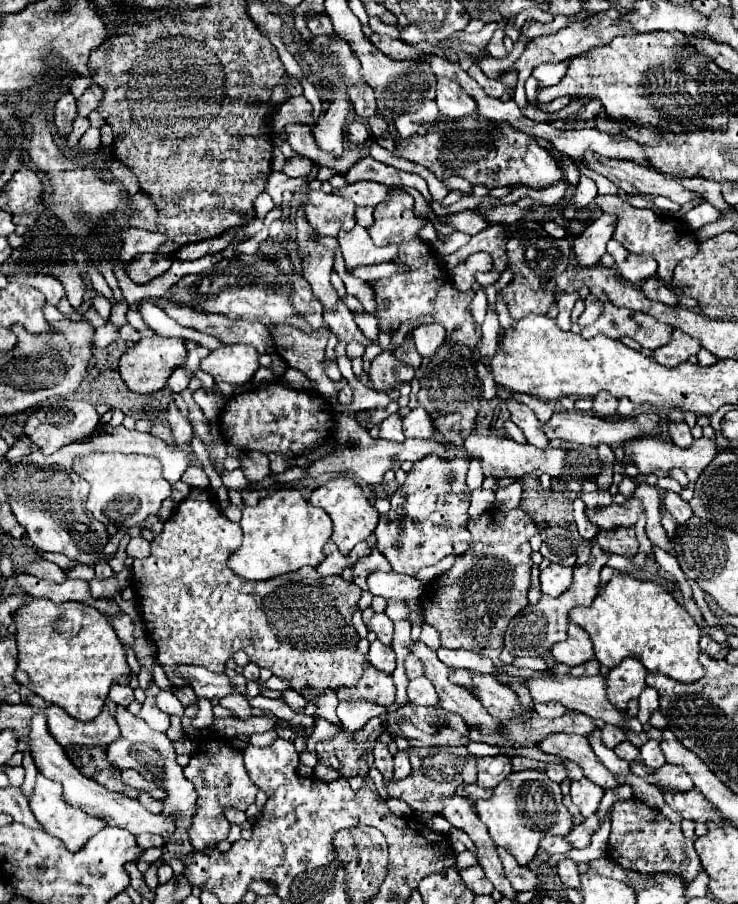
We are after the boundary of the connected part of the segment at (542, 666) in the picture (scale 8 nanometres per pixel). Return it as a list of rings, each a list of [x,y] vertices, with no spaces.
[[[518,657],[514,659],[516,667],[526,667],[526,669],[534,669],[534,671],[546,671],[546,661],[542,657]]]

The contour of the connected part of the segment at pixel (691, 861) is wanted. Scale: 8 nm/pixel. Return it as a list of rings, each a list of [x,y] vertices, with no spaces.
[[[620,799],[612,805],[612,831],[608,841],[608,857],[624,869],[636,873],[674,873],[684,881],[694,881],[702,871],[694,841],[684,837],[680,825],[668,821],[658,809],[644,805],[638,799]]]

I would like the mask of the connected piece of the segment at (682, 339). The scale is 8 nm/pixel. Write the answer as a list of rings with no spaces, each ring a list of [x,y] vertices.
[[[674,329],[672,341],[664,347],[660,347],[658,351],[654,351],[654,359],[666,367],[676,367],[678,363],[686,361],[690,355],[698,355],[698,351],[702,349],[702,345],[698,343],[698,339],[686,335],[684,331]]]

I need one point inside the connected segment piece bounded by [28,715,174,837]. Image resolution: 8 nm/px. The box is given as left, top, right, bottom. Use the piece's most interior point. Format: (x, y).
(118, 809)

